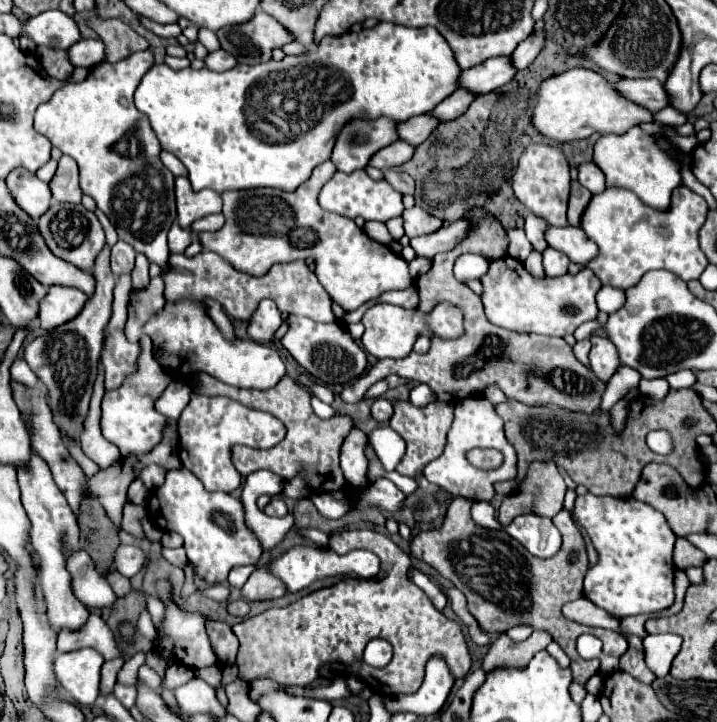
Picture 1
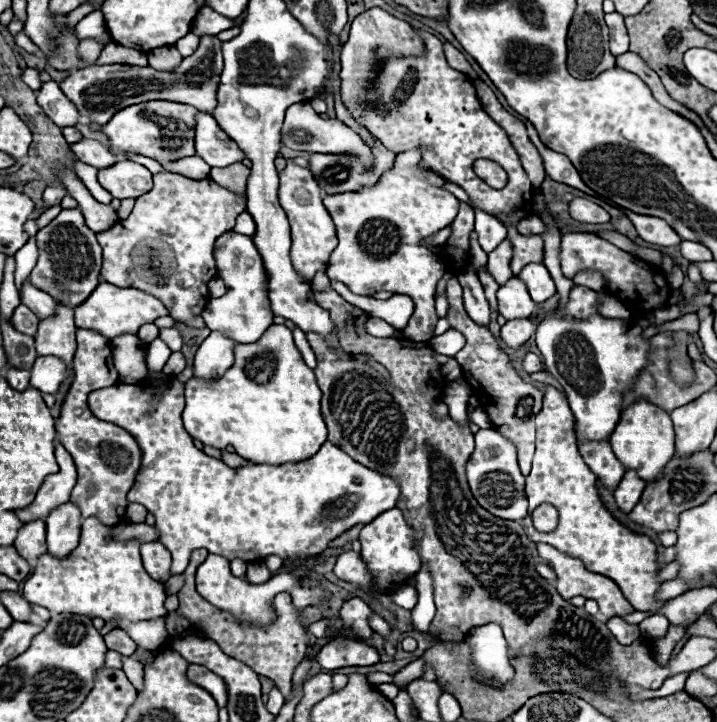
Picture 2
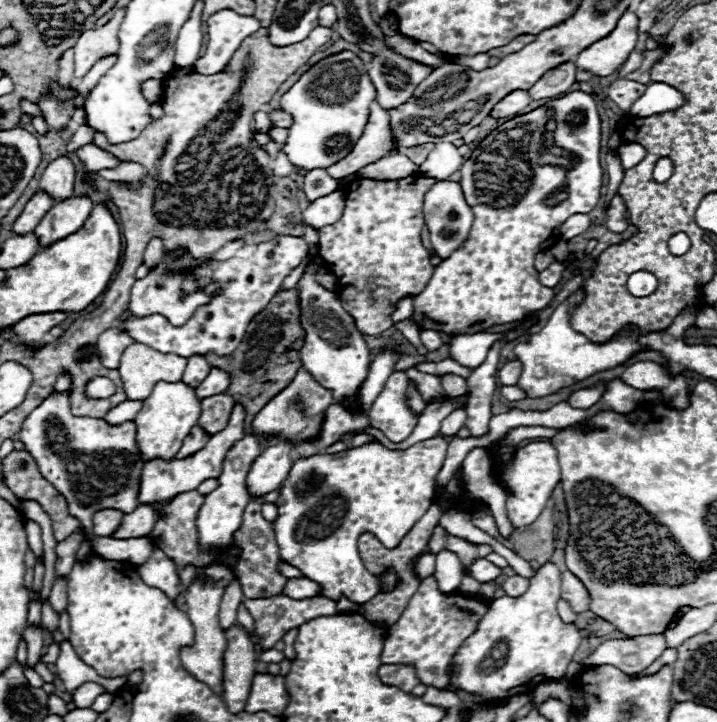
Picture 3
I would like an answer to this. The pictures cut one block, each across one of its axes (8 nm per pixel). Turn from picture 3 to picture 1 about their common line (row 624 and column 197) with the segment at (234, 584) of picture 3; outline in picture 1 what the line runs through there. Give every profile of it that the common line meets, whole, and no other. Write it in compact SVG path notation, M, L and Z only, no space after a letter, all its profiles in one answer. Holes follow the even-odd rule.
M210 214L210 216L206 216L206 218L196 220L196 222L192 224L192 230L194 230L196 234L198 234L198 232L204 232L204 230L216 232L216 230L220 230L220 228L224 226L224 222L226 222L224 214Z

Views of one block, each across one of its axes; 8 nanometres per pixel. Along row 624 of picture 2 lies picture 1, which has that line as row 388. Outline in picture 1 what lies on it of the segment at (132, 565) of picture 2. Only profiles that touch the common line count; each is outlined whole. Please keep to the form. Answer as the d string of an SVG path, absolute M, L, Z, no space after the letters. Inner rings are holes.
M122 386L104 394L102 400L102 434L106 440L118 446L122 456L128 454L148 454L160 440L166 418L154 410L154 398L140 396L134 390Z

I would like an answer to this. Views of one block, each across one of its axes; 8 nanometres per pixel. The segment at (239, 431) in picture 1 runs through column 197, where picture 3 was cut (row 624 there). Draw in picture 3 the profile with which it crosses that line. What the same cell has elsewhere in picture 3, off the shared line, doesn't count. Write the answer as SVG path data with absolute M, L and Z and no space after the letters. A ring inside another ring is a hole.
M434 576L426 578L416 594L410 598L410 604L404 608L396 624L388 628L382 650L382 664L414 664L418 680L426 686L436 686L438 690L446 688L448 676L446 666L460 648L460 644L476 630L478 620L488 610L488 602L462 594L442 594L434 582Z

